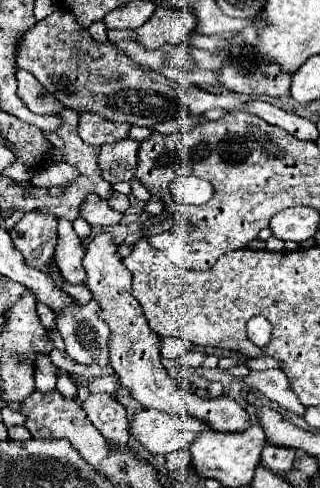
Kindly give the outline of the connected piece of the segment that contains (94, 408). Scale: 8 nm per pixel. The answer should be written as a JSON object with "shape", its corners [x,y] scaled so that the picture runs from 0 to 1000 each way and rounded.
{"shape":[[[334,803],[284,807],[266,824],[266,844],[278,848],[278,861],[309,877],[309,885],[328,889],[328,898],[366,914],[391,914],[403,902],[397,885],[397,852],[391,852],[391,832]]]}

